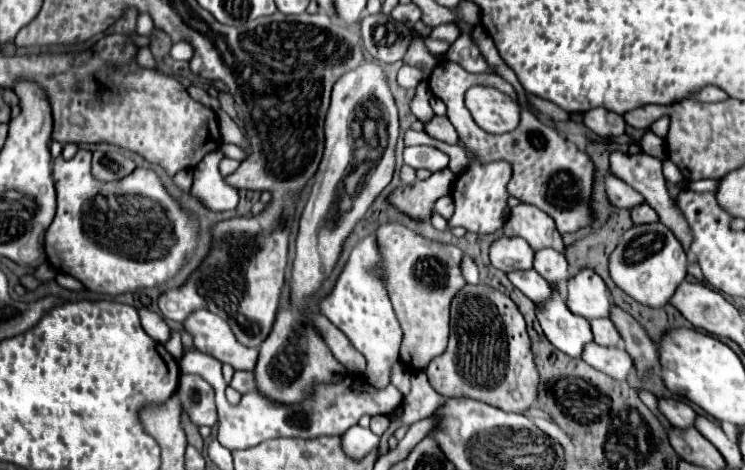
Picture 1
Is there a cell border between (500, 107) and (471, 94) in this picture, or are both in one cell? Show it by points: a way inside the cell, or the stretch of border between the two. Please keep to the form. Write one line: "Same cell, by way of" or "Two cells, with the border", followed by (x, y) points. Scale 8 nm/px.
Same cell, by way of (485, 105)

